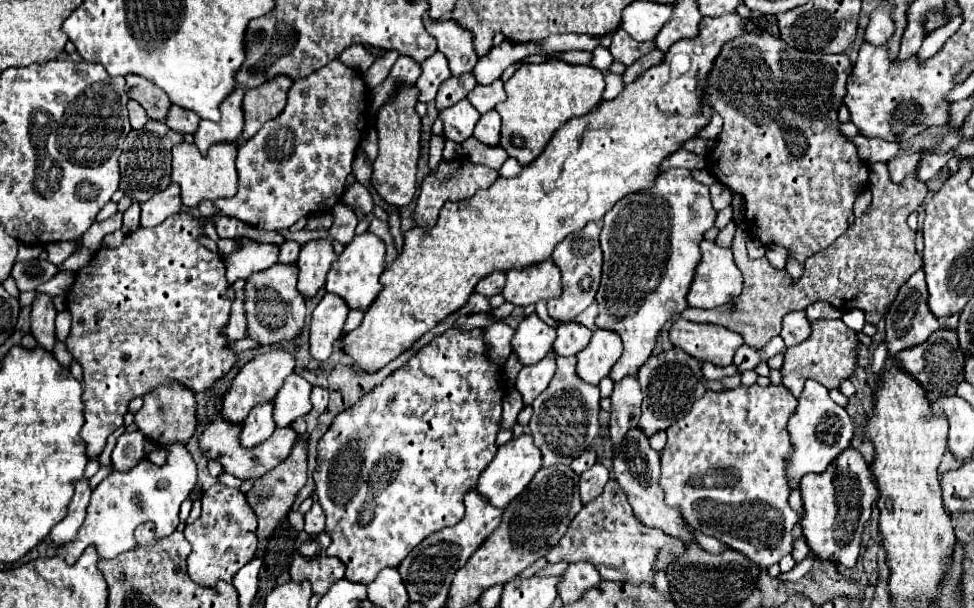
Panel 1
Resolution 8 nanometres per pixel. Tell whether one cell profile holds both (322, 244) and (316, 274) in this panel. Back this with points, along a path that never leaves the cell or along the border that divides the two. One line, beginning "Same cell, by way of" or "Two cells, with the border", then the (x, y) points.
Same cell, by way of (324, 267)

